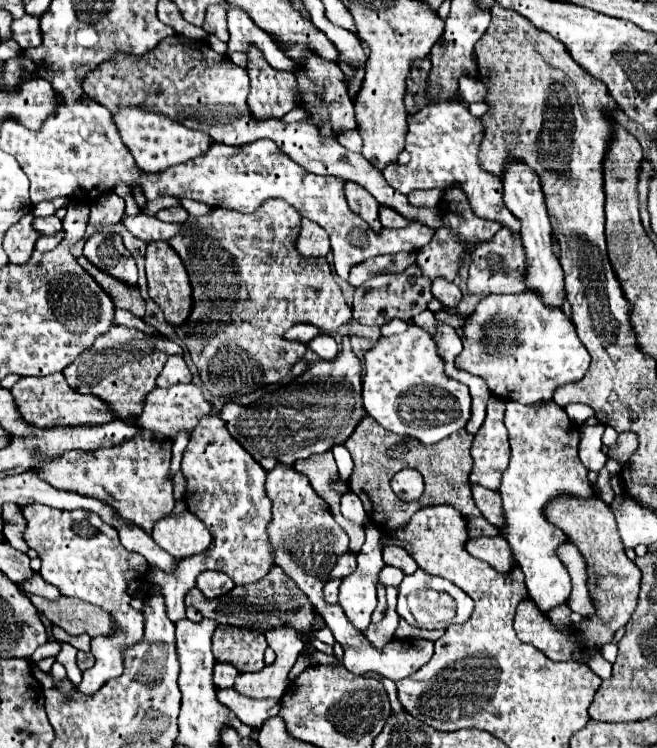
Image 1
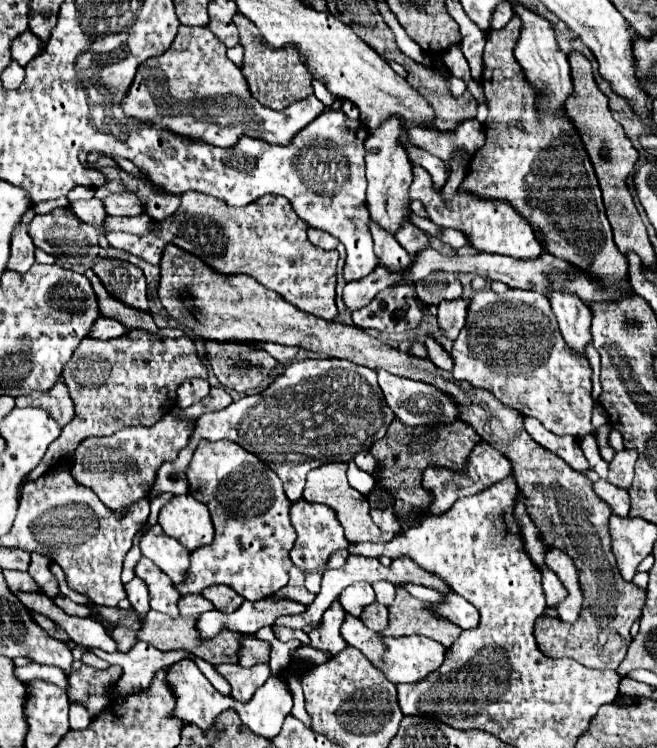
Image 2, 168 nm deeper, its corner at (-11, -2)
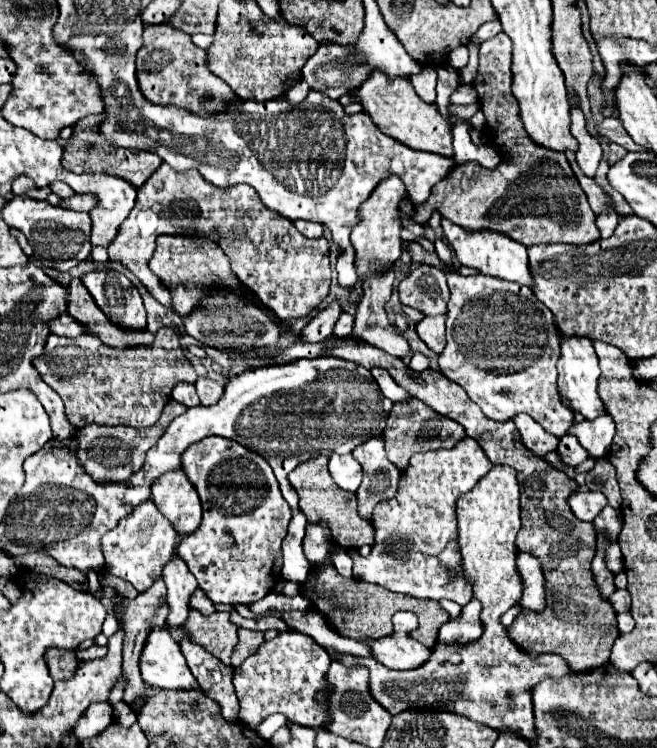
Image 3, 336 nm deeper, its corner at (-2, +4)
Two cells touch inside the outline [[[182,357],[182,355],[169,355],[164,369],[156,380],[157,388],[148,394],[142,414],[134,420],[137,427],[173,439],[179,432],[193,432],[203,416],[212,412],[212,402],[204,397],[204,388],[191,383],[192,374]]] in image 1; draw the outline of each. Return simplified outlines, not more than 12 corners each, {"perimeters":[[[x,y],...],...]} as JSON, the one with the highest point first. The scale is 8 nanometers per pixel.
{"perimeters":[[[169,355],[157,387],[190,384],[192,374],[182,355]],[[204,388],[152,390],[135,425],[175,438],[212,412]]]}

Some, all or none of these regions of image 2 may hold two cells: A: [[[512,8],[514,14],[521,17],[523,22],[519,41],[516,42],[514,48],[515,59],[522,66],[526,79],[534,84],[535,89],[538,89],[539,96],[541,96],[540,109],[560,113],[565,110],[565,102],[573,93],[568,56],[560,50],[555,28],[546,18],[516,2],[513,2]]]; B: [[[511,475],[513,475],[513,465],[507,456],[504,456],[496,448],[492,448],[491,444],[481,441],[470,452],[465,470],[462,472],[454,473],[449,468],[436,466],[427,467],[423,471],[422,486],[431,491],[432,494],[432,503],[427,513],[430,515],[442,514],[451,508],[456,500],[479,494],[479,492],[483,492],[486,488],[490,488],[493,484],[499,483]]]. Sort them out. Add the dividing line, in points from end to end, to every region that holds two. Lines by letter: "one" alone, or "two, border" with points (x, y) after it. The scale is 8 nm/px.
A: one
B: one

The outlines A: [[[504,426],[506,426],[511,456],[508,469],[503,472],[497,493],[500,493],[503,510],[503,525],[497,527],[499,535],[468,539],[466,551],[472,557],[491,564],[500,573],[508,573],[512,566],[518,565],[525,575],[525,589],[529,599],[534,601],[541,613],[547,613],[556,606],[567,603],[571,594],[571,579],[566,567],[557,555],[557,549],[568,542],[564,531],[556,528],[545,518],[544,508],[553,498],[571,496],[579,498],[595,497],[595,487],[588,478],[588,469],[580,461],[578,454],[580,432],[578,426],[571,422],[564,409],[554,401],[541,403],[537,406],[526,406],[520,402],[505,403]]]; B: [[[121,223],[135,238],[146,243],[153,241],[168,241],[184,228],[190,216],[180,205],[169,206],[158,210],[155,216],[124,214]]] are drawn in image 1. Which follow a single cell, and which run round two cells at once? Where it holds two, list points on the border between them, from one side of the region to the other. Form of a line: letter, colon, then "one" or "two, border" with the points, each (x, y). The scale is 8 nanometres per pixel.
A: two, border (498, 535), (507, 542), (507, 546), (516, 563)
B: two, border (154, 217), (169, 222), (183, 225)

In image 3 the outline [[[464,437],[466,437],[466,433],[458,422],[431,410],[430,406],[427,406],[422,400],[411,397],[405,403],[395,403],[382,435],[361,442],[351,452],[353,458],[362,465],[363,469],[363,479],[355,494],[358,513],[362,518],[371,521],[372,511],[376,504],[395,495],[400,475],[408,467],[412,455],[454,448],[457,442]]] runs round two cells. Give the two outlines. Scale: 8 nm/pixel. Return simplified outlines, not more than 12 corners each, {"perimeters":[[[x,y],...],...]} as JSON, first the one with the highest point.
{"perimeters":[[[422,400],[395,403],[382,433],[390,462],[450,449],[466,437]],[[382,435],[351,453],[363,469],[355,494],[371,521],[376,504],[395,495],[402,471]]]}

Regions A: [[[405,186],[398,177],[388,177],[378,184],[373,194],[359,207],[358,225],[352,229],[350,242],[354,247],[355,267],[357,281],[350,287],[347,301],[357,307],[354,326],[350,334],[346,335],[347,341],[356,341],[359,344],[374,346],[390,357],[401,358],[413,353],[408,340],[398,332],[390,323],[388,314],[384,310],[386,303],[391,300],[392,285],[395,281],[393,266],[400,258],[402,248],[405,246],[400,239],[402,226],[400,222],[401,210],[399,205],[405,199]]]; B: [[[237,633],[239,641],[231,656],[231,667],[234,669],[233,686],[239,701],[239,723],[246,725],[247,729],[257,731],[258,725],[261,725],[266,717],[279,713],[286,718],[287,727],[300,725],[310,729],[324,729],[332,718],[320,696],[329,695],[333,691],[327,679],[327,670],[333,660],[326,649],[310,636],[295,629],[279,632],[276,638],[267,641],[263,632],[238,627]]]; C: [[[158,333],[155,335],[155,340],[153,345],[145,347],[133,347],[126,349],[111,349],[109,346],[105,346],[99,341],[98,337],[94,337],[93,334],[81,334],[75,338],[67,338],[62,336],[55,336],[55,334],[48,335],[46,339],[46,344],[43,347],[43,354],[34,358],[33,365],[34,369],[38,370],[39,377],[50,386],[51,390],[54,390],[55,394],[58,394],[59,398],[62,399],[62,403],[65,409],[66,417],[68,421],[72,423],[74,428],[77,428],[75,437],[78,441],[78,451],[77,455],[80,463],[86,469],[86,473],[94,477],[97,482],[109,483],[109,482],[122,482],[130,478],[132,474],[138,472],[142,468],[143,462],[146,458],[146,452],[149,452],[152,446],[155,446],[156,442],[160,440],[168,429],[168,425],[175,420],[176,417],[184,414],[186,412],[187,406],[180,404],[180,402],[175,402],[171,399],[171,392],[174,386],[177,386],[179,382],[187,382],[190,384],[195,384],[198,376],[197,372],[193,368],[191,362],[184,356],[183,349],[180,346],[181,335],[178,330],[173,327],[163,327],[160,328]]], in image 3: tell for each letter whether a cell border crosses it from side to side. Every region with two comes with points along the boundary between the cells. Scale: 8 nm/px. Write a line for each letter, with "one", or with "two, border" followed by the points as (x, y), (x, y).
A: two, border (392, 269), (390, 268), (382, 274), (374, 275), (363, 285), (363, 293), (357, 306)
B: two, border (265, 641), (255, 653), (246, 657), (234, 669)
C: two, border (170, 398), (162, 409), (159, 418), (147, 427), (93, 423), (83, 425), (77, 429)

